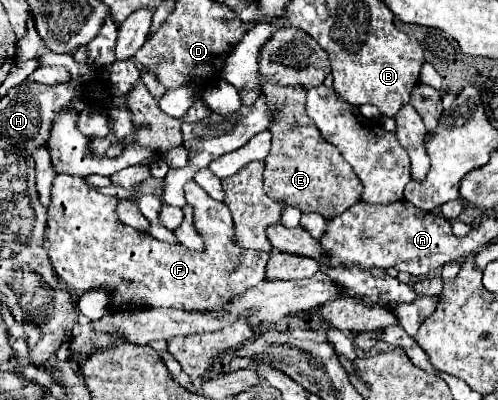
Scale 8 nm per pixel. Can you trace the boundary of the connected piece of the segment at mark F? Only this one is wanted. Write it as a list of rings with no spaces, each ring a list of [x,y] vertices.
[[[56,175],[48,205],[48,255],[56,275],[78,293],[106,289],[112,309],[224,309],[236,295],[264,281],[268,253],[240,249],[232,241],[234,229],[228,207],[206,195],[196,181],[184,185],[184,197],[194,207],[196,229],[206,241],[204,253],[160,243],[148,237],[148,233],[116,221],[116,199],[90,189],[80,177]]]

